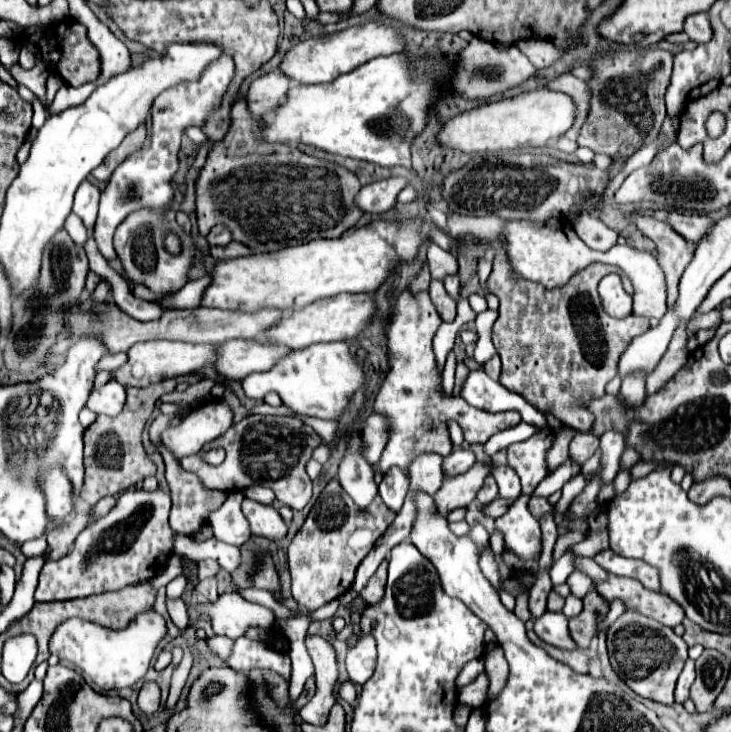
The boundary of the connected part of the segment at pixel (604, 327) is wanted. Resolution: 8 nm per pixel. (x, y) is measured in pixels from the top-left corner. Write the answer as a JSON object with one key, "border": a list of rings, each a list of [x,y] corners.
{"border":[[[497,250],[495,260],[493,260],[493,272],[487,280],[489,290],[499,298],[499,318],[493,324],[493,344],[501,356],[503,362],[503,372],[499,382],[521,394],[529,404],[533,404],[539,412],[543,414],[553,414],[559,418],[563,424],[589,432],[595,424],[595,416],[587,410],[587,401],[594,397],[599,398],[605,392],[606,384],[615,376],[615,366],[621,356],[621,352],[631,344],[631,340],[649,328],[649,320],[643,316],[627,316],[623,320],[611,318],[601,304],[597,284],[603,276],[617,272],[615,266],[609,264],[589,264],[587,268],[579,270],[571,280],[561,288],[545,290],[543,286],[535,282],[527,282],[521,278],[513,278],[509,274],[509,264],[503,258],[503,250]]]}

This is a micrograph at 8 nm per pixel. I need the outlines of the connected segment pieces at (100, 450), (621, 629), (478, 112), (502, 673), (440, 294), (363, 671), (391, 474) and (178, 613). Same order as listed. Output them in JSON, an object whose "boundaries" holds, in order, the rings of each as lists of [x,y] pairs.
{"boundaries":[[[[183,376],[161,380],[147,388],[127,386],[127,404],[123,412],[115,418],[97,416],[97,420],[85,430],[85,482],[79,494],[83,502],[95,506],[103,496],[125,492],[127,488],[141,482],[145,476],[155,474],[155,464],[147,456],[141,442],[143,428],[149,420],[149,414],[153,414],[155,410],[157,398],[161,398],[165,392],[175,390],[179,382],[183,382]]],[[[625,612],[609,626],[607,648],[615,672],[633,692],[665,706],[673,704],[673,690],[687,662],[687,644],[681,636],[637,612]]],[[[537,88],[509,100],[479,106],[471,112],[451,118],[437,136],[443,146],[461,150],[465,154],[487,150],[519,150],[539,148],[549,140],[561,138],[577,120],[577,104],[571,96],[547,88]]],[[[495,646],[493,650],[489,650],[485,654],[485,672],[491,680],[491,686],[489,686],[489,698],[493,698],[505,684],[505,678],[507,678],[507,660],[503,656],[503,650],[501,646]]],[[[433,280],[431,282],[431,290],[429,290],[429,296],[439,312],[439,316],[445,320],[445,322],[453,322],[455,316],[457,316],[457,302],[455,298],[451,298],[447,294],[447,290],[443,288],[443,282],[441,280]]],[[[361,638],[361,642],[351,648],[347,652],[347,672],[349,672],[349,680],[359,686],[363,684],[375,670],[375,660],[377,660],[377,652],[375,652],[375,640],[373,638]]],[[[391,468],[383,476],[383,482],[379,484],[379,496],[393,512],[399,512],[399,508],[403,506],[407,490],[409,490],[409,480],[401,468]]],[[[167,600],[167,608],[169,608],[169,616],[175,622],[175,626],[185,630],[189,624],[189,616],[187,616],[187,608],[185,608],[183,600],[175,600],[175,602]]]]}

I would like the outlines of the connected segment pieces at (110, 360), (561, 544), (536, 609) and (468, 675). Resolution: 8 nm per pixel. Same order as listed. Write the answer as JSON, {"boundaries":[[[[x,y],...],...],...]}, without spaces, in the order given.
{"boundaries":[[[[107,354],[99,364],[97,364],[97,370],[115,370],[119,366],[123,366],[127,362],[127,356],[125,354]]],[[[581,531],[566,532],[559,535],[553,551],[553,562],[565,553],[569,546],[577,544],[585,539],[585,534]]],[[[549,569],[537,572],[537,580],[529,591],[529,610],[533,618],[538,618],[546,612],[547,597],[553,587],[549,574]]],[[[483,660],[469,662],[469,664],[461,670],[461,674],[459,674],[459,678],[457,678],[457,686],[461,688],[461,686],[471,684],[471,682],[477,678],[477,674],[479,674],[479,672],[483,672]]]]}

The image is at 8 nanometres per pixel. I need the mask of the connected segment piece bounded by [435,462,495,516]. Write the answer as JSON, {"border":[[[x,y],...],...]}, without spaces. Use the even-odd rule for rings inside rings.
{"border":[[[475,462],[473,468],[459,476],[443,476],[443,484],[435,494],[435,504],[439,514],[445,516],[453,508],[465,508],[475,500],[483,480],[493,474],[493,462]]]}

